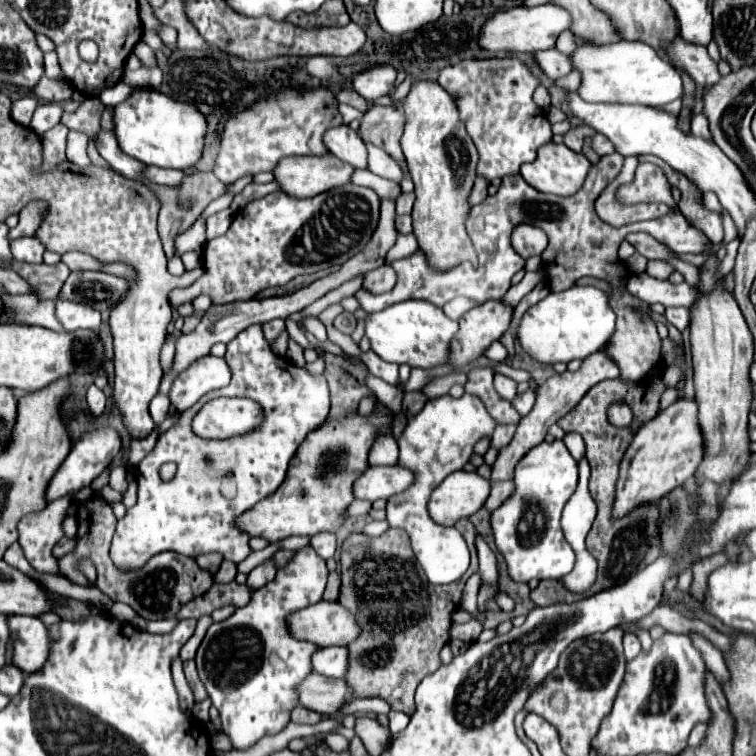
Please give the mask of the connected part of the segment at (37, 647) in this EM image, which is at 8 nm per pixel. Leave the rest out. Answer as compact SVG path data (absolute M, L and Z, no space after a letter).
M8 615L6 623L10 635L16 633L12 649L14 665L22 673L38 671L50 653L50 639L46 625L38 617L30 615Z

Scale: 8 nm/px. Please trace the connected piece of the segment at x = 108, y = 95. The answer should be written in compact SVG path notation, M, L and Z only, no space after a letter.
M120 81L120 83L116 83L116 87L110 87L110 91L104 91L102 95L96 95L96 97L98 97L106 107L114 107L114 105L122 103L132 91L134 91L132 85Z

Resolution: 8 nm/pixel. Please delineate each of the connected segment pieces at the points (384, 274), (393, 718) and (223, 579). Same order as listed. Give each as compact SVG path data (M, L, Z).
M382 265L380 269L374 269L374 271L364 275L362 289L374 291L374 293L382 293L382 291L390 291L394 287L394 283L396 283L394 269L390 265Z
M390 711L390 731L392 733L398 733L402 731L406 725L408 725L408 719L404 713L398 713L398 711Z
M222 561L218 573L214 575L214 581L216 583L228 583L228 581L234 581L234 577L236 577L236 563Z

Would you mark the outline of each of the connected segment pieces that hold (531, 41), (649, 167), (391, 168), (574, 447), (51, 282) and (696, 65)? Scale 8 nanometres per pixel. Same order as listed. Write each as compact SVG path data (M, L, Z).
M544 3L538 7L516 7L510 11L500 11L492 19L482 25L478 35L478 45L486 51L504 51L504 53L536 53L544 49L552 49L558 33L570 27L570 13L558 5Z
M640 163L636 167L634 179L616 191L618 203L666 203L670 209L676 209L676 201L672 197L672 187L664 175L664 171L654 163Z
M366 143L366 145L368 145L368 169L384 179L398 181L402 177L398 163L390 159L390 155L382 151L382 147L374 147L374 143Z
M566 433L562 441L566 443L568 451L572 453L572 457L574 457L576 461L580 461L580 459L584 457L584 451L586 451L586 449L584 449L584 439L582 439L578 433Z
M12 261L10 269L16 271L20 277L24 277L42 299L56 299L58 291L62 289L64 281L70 275L70 269L60 261L56 265L30 265L30 263L18 263Z
M676 39L674 43L664 47L670 55L670 59L684 71L688 71L688 75L702 87L708 89L712 85L716 85L720 81L720 71L718 65L710 59L706 47L700 45L692 45L686 43L684 39Z

